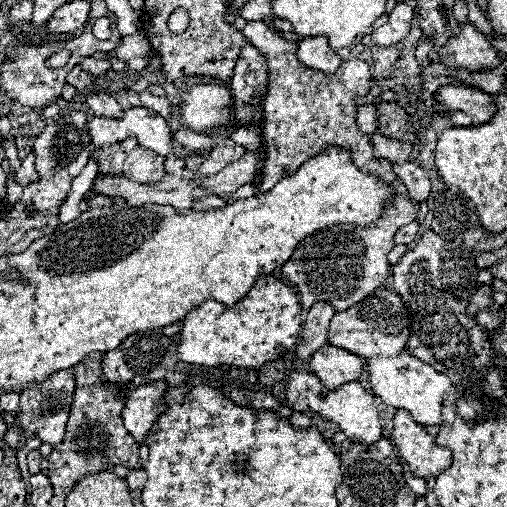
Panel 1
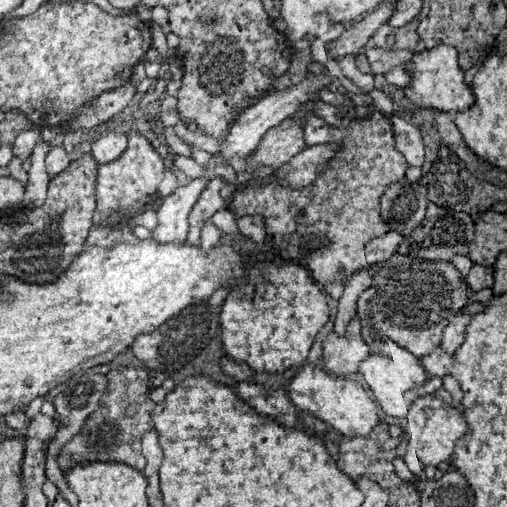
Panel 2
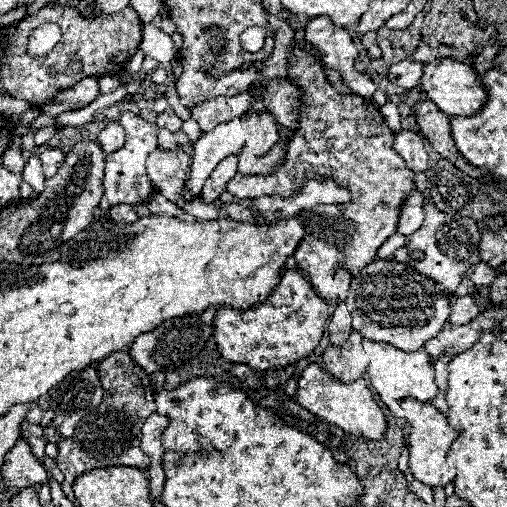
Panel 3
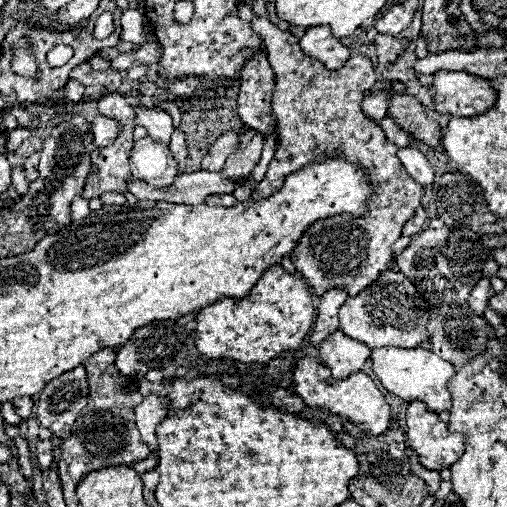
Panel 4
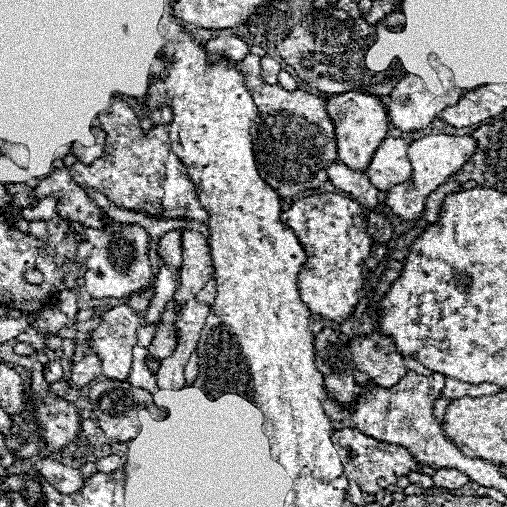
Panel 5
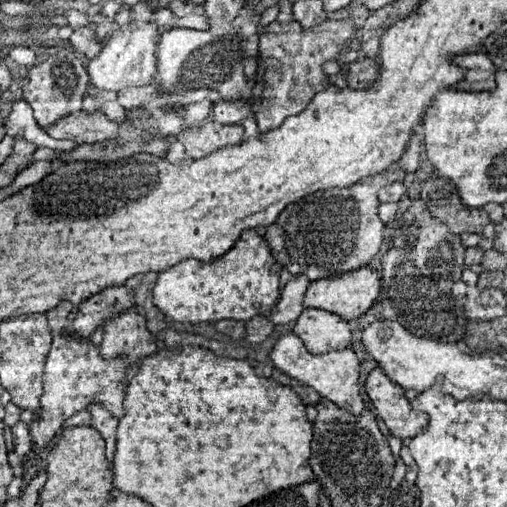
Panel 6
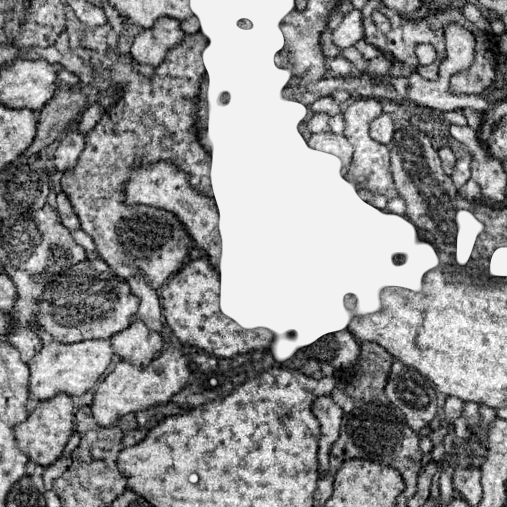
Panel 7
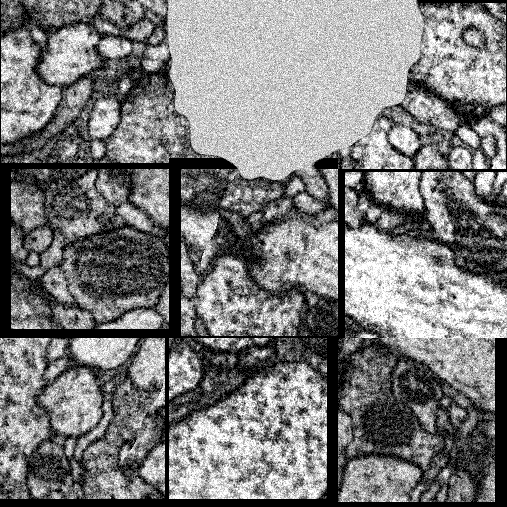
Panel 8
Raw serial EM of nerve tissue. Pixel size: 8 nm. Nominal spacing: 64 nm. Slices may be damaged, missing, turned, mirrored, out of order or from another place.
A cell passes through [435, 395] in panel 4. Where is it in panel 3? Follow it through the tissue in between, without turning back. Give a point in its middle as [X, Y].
[398, 375]

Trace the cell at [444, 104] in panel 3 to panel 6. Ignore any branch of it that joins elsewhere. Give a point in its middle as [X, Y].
[481, 72]

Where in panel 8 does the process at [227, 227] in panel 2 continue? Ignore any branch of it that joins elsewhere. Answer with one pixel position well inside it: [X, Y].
[302, 203]

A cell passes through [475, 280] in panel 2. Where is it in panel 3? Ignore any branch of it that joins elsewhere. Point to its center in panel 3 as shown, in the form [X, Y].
[481, 275]

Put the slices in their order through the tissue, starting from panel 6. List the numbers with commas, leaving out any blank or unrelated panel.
6, 5, 1, 4, 7, 3, 8, 2

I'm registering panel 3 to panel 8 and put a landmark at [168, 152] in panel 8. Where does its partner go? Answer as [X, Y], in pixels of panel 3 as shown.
[343, 179]

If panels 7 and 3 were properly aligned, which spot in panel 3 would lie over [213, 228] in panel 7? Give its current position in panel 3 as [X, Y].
[278, 243]

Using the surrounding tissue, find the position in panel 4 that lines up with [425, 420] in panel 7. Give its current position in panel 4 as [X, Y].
[53, 424]

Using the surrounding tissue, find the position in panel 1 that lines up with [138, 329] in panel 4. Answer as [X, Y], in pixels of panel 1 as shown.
[129, 335]

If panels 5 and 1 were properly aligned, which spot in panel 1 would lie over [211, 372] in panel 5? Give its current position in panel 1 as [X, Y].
[120, 219]

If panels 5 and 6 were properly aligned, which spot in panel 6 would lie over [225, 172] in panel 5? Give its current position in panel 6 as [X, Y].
[284, 168]

